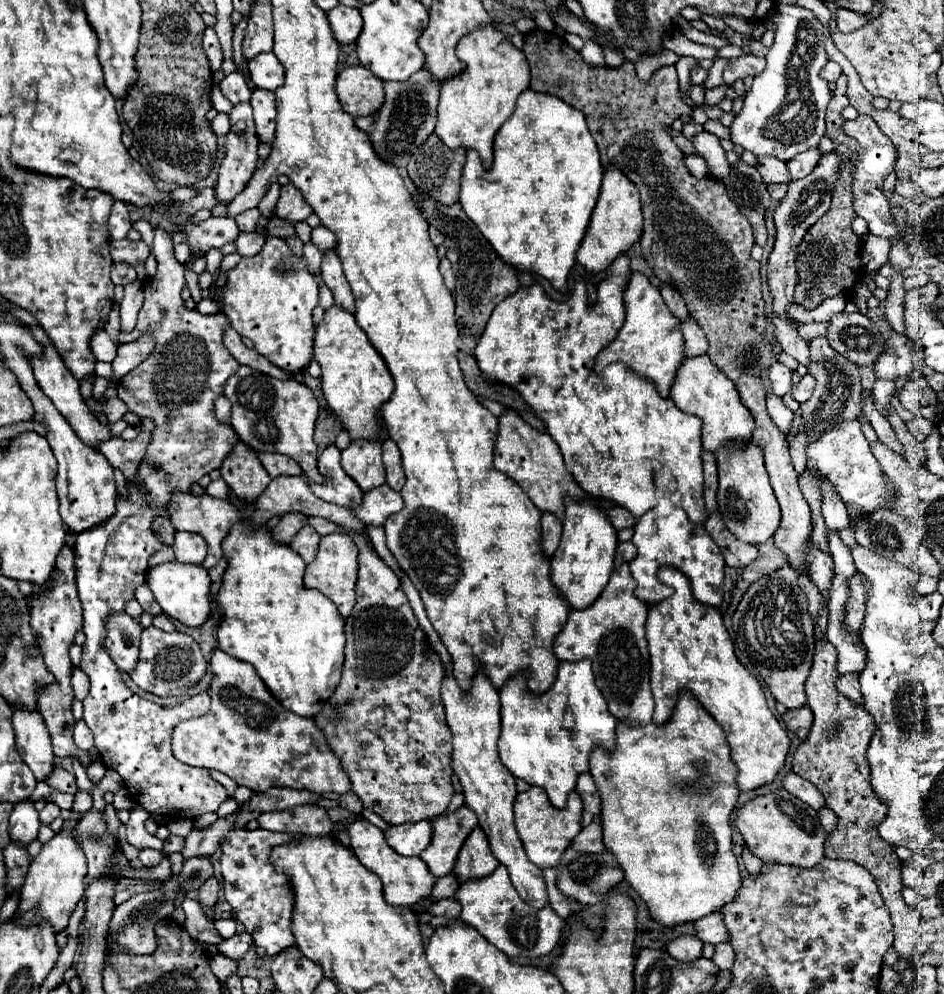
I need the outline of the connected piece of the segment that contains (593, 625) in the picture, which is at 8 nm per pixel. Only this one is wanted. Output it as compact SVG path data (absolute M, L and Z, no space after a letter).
M629 564L615 570L599 594L599 598L583 608L571 610L569 618L553 642L557 660L593 660L593 672L599 690L603 692L609 712L631 724L649 724L653 716L653 694L649 688L649 652L645 640L647 604L635 598L635 580Z

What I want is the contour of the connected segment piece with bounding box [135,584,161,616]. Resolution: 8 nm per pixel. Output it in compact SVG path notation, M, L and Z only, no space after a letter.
M141 584L141 586L137 588L135 598L139 600L139 604L143 606L143 610L145 610L147 614L153 614L153 616L161 614L161 606L155 602L155 598L153 598L153 594L151 594L151 590L149 590L147 584Z

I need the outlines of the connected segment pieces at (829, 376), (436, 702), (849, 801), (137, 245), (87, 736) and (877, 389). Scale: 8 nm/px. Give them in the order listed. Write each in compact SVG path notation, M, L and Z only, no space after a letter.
M813 338L809 342L809 350L811 350L811 366L809 366L809 374L817 380L817 386L813 390L813 396L803 402L799 406L799 410L793 414L793 422L787 434L787 442L789 442L789 452L791 452L791 460L795 466L797 474L803 474L805 466L807 466L807 446L809 442L821 438L821 434L825 430L831 430L831 426L837 426L837 422L845 422L849 418L857 418L859 410L861 410L861 376L859 376L859 368L853 366L845 356L837 354L827 338Z
M309 518L309 526L313 526L321 536L331 532L349 534L359 548L359 578L357 578L357 604L349 618L345 620L345 666L343 678L335 690L335 694L321 704L321 712L313 716L317 728L325 734L329 748L341 760L345 774L351 780L353 792L361 798L367 810L377 812L389 824L403 822L419 822L427 818L435 818L445 812L453 798L451 776L451 732L445 722L445 712L441 704L441 678L443 668L437 656L423 656L423 630L413 614L413 608L401 590L397 574L381 560L381 556L373 550L365 532L347 530L337 526L325 518Z
M821 638L817 642L811 674L805 682L807 706L813 710L815 720L807 740L801 742L793 754L793 772L815 784L825 798L825 806L831 808L839 818L837 828L827 834L825 856L853 860L871 872L893 920L893 950L901 960L913 966L913 950L921 936L919 912L915 908L909 908L901 896L901 860L897 858L893 844L885 842L877 832L877 826L885 818L887 808L875 796L869 784L869 764L865 752L875 732L873 716L837 690L835 684L839 676L841 674L837 674L837 650L827 638Z
M111 240L111 258L113 262L127 262L137 270L139 280L145 280L145 260L151 254L145 242L131 242L131 240Z
M77 720L75 722L73 738L75 738L75 746L79 750L89 750L93 746L93 734L91 734L91 730L87 728L87 724L83 720Z
M877 380L871 394L873 394L873 404L877 406L877 410L887 416L887 412L893 410L891 406L891 396L895 392L895 384L893 382L887 382L887 380Z

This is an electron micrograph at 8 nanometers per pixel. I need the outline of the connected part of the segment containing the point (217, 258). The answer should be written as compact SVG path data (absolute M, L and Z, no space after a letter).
M211 248L211 250L207 250L205 258L207 258L207 270L215 274L215 272L217 272L217 268L219 268L219 262L221 262L221 258L223 258L223 254L221 254L219 250Z

